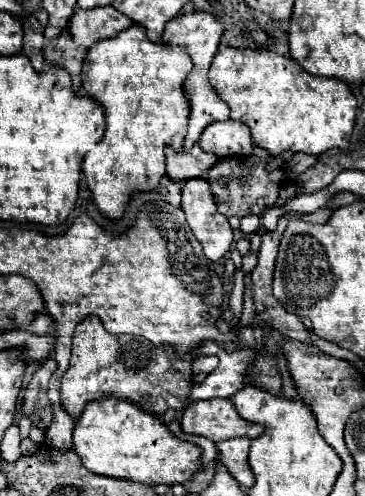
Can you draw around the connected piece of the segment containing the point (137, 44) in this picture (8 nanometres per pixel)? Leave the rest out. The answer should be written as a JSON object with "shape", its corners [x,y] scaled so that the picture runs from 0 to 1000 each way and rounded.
{"shape":[[[359,50],[342,63],[299,79],[271,79],[238,103],[227,127],[227,179],[238,192],[271,204],[288,224],[288,272],[277,284],[233,313],[227,349],[238,373],[255,389],[260,413],[299,442],[326,442],[342,425],[342,409],[364,389],[414,385],[430,377],[436,361],[452,353],[452,292],[490,300],[507,280],[507,256],[518,240],[518,208],[507,208],[507,155],[529,139],[529,123],[507,95],[463,95],[447,83],[408,83],[397,54]]]}

